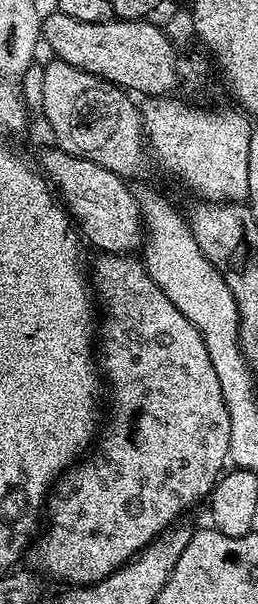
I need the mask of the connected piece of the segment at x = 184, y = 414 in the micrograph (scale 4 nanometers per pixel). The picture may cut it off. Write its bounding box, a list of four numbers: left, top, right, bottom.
[27,253,231,587]

